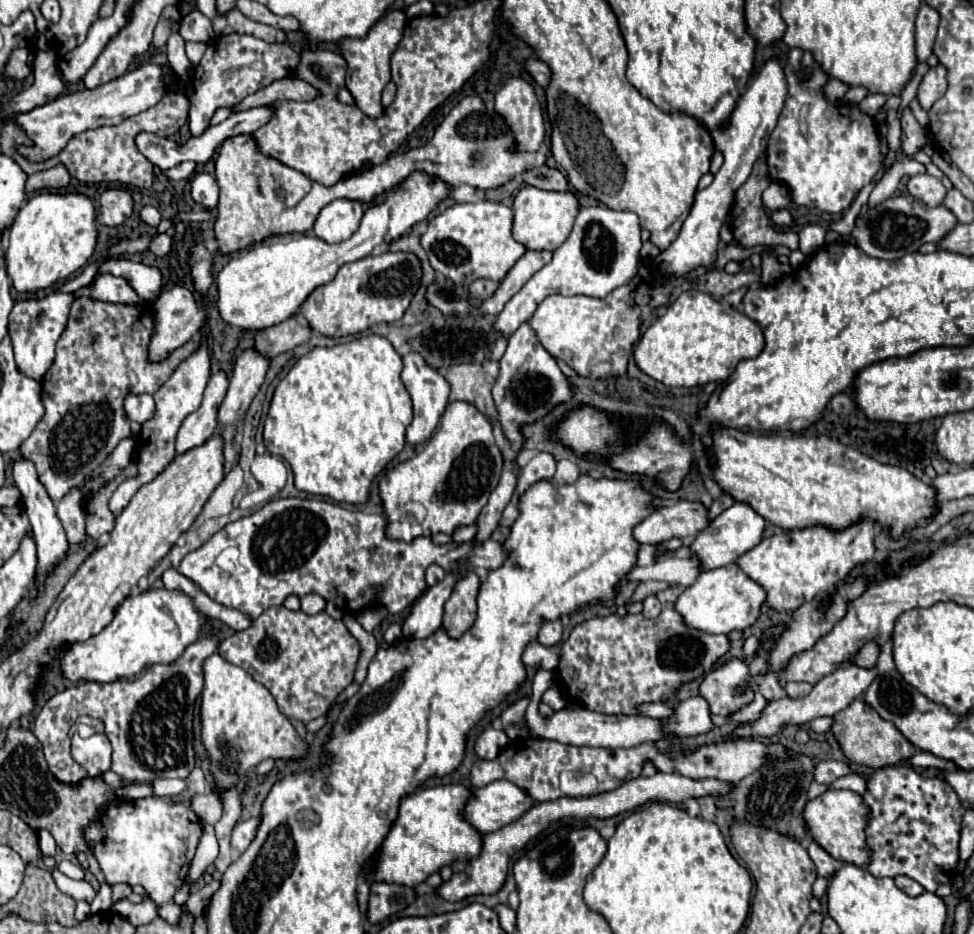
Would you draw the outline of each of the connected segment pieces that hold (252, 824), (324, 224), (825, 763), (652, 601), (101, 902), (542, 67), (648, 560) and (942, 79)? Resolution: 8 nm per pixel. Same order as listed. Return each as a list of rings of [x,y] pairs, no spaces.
[[[248,818],[248,820],[244,820],[244,822],[238,822],[238,824],[234,826],[234,830],[232,830],[230,846],[232,846],[234,850],[238,850],[238,852],[244,852],[244,850],[250,846],[250,842],[252,842],[252,838],[254,838],[254,834],[256,834],[258,822],[260,822],[258,818]]]
[[[334,200],[324,206],[314,222],[314,234],[324,238],[326,242],[342,242],[348,240],[360,226],[360,218],[364,208],[356,200]]]
[[[820,760],[816,762],[814,768],[814,780],[820,784],[832,784],[836,778],[850,774],[852,770],[844,764],[844,762],[836,762],[836,760]]]
[[[648,596],[648,598],[644,600],[644,610],[642,610],[642,614],[644,614],[646,618],[656,618],[656,616],[660,614],[660,602],[658,602],[656,596]]]
[[[100,888],[90,906],[92,906],[94,914],[100,910],[110,910],[112,908],[112,888]]]
[[[534,58],[524,60],[524,70],[534,78],[536,84],[540,84],[540,86],[546,86],[548,84],[550,70],[548,70],[548,66],[542,60],[534,60]]]
[[[641,544],[637,554],[636,566],[648,566],[657,559],[657,545]]]
[[[942,64],[934,66],[928,70],[928,74],[922,78],[920,88],[918,88],[918,100],[920,106],[924,106],[924,110],[928,110],[948,88],[948,80],[946,80],[946,68]]]

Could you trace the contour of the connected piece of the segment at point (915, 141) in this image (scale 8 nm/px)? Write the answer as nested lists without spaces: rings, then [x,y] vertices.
[[[910,110],[902,114],[902,136],[900,136],[900,150],[906,158],[914,158],[916,152],[928,142],[928,130],[922,128]]]

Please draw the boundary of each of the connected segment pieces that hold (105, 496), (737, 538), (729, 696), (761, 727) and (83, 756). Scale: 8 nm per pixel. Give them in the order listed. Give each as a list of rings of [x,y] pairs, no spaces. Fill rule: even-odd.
[[[132,462],[132,466],[128,466],[124,470],[124,474],[120,474],[120,478],[114,478],[108,486],[104,486],[104,490],[100,490],[100,494],[96,494],[96,498],[92,498],[92,502],[88,502],[88,506],[86,506],[86,530],[92,538],[98,540],[102,534],[112,532],[116,516],[110,512],[108,500],[124,480],[134,478],[136,474],[138,474],[138,468],[136,468],[136,462]]]
[[[734,502],[734,506],[724,510],[716,520],[712,520],[712,524],[706,530],[698,534],[698,538],[692,542],[692,552],[694,556],[698,556],[704,570],[728,566],[762,540],[764,526],[766,526],[766,520],[760,514],[756,514],[748,504]]]
[[[730,658],[722,666],[714,668],[702,678],[698,694],[708,702],[712,714],[722,716],[728,716],[750,704],[754,700],[754,690],[748,662],[740,658]],[[740,686],[744,686],[744,692],[736,694],[736,688]]]
[[[856,664],[844,666],[844,668],[840,668],[840,670],[824,676],[814,686],[814,690],[808,696],[800,698],[800,700],[782,698],[782,700],[770,702],[768,708],[764,710],[764,714],[760,716],[760,720],[756,720],[756,722],[752,722],[752,724],[748,724],[744,728],[734,730],[734,734],[742,736],[742,738],[744,736],[760,736],[760,738],[764,738],[764,736],[772,736],[772,734],[780,732],[780,728],[788,726],[788,724],[800,726],[800,724],[806,724],[806,722],[810,722],[814,718],[820,718],[820,716],[834,716],[834,714],[838,714],[840,710],[844,710],[854,698],[858,698],[864,692],[870,686],[870,682],[876,678],[876,674],[878,674],[876,666],[874,668],[860,668]]]
[[[94,734],[90,738],[72,736],[72,758],[80,764],[88,778],[98,778],[110,770],[112,764],[112,744],[106,734]]]

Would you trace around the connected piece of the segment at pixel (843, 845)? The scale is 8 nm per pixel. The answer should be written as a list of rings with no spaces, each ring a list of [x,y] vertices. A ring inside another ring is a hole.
[[[826,790],[822,796],[808,800],[804,806],[804,826],[806,832],[814,838],[814,842],[824,848],[832,858],[840,860],[840,862],[852,862],[860,868],[864,868],[868,864],[868,846],[864,842],[864,806],[860,806],[860,794],[852,792],[852,790]]]

